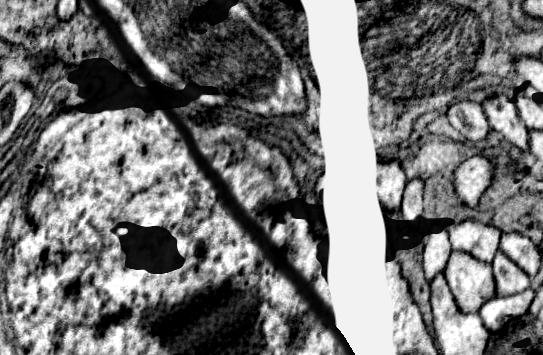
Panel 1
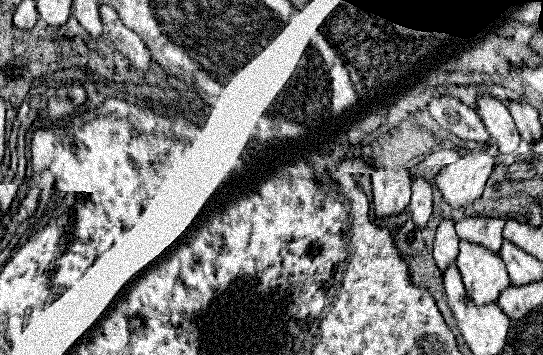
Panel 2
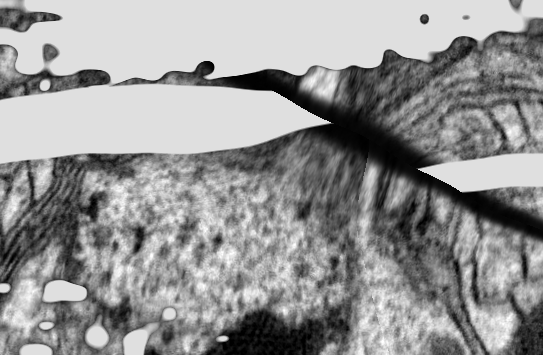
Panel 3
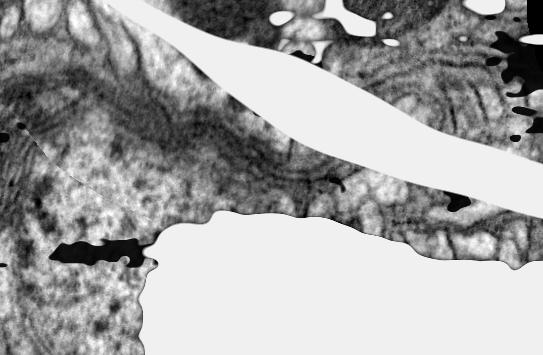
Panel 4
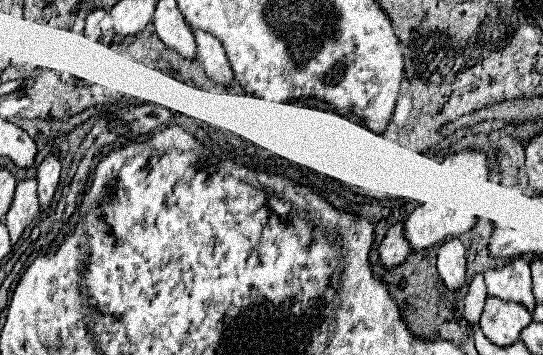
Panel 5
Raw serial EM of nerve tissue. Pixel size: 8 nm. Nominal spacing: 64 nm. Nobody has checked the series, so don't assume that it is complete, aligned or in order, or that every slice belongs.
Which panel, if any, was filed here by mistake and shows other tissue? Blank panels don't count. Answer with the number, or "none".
none

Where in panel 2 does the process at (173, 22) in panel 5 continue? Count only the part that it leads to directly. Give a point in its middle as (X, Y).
(86, 9)

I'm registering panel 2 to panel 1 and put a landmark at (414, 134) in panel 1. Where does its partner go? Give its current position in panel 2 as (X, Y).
(385, 116)

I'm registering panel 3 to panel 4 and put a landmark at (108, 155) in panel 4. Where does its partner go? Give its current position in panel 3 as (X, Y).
(191, 183)

